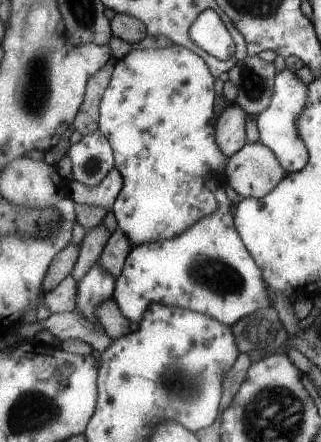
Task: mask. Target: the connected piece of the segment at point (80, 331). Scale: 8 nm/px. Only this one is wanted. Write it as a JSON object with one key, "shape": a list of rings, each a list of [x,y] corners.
{"shape":[[[79,312],[52,313],[47,319],[37,320],[32,324],[23,324],[16,331],[17,341],[30,341],[40,329],[49,331],[61,342],[68,337],[85,341],[97,353],[101,353],[112,342],[98,321],[92,322]]]}

